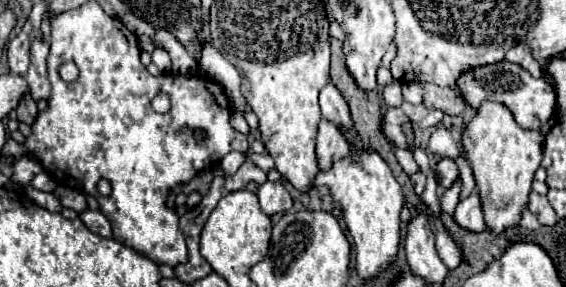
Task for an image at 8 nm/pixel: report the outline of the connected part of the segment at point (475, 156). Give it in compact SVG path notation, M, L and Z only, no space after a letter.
M489 100L481 104L481 108L471 118L471 122L465 126L461 144L471 164L481 194L485 222L491 232L499 234L505 228L519 224L521 212L527 206L527 198L531 192L533 174L541 166L543 140L545 136L541 132L521 128L515 122L509 108L505 108L505 104L497 104Z

